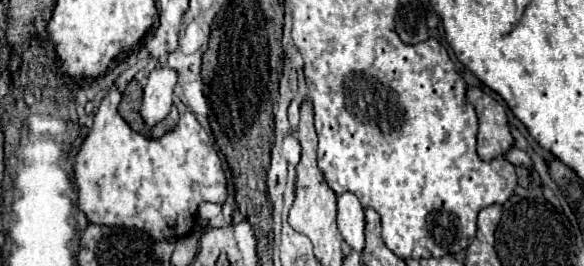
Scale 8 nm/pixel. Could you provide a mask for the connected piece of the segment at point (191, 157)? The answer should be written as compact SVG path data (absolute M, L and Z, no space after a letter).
M111 88L109 94L105 94L105 98L101 100L95 112L93 128L75 158L75 182L79 188L77 204L85 212L91 224L143 228L153 238L167 238L167 236L173 236L177 240L185 238L193 228L199 202L215 202L215 204L225 202L227 188L225 188L225 172L221 168L221 160L215 154L207 132L201 128L193 112L183 102L177 102L179 108L177 128L159 140L149 140L133 132L117 112L119 102L121 102L121 92L117 88Z

